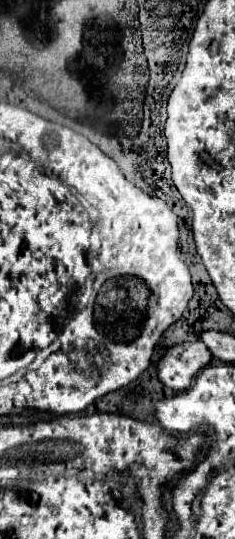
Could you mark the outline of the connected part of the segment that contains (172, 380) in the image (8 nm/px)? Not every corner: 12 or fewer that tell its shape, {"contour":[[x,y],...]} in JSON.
{"contour":[[202,341],[162,355],[158,379],[184,391],[212,355]]}

